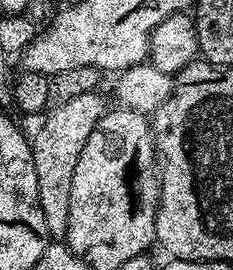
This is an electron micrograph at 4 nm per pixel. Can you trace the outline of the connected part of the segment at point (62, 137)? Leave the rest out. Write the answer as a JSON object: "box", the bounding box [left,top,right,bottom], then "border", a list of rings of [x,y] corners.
{"box":[31,91,107,238],"border":[[[90,91],[50,107],[41,129],[31,136],[37,175],[37,208],[45,223],[44,231],[49,231],[53,238],[65,235],[67,218],[71,214],[71,174],[75,174],[75,165],[79,162],[79,154],[83,154],[83,146],[87,146],[87,138],[91,138],[91,130],[95,130],[98,120],[107,111],[107,105],[97,95],[96,91]]]}

